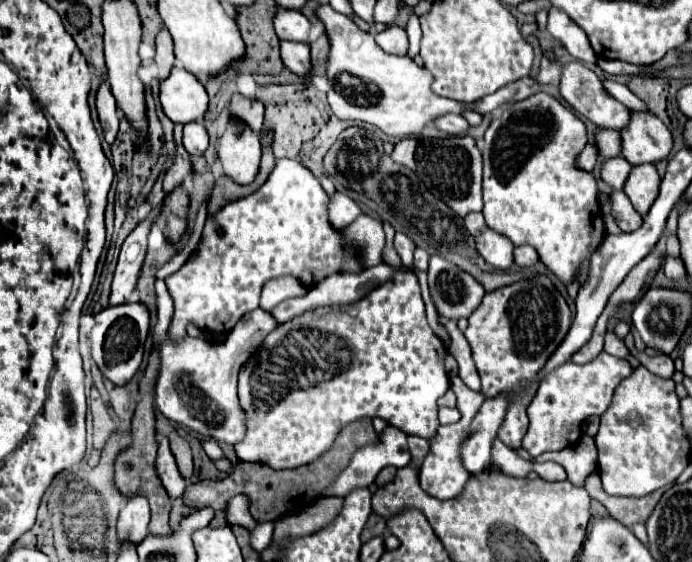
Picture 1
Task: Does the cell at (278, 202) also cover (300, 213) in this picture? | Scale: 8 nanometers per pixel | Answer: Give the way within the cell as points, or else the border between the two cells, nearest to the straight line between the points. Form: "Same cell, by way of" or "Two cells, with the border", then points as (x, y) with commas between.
Same cell, by way of (285, 204)

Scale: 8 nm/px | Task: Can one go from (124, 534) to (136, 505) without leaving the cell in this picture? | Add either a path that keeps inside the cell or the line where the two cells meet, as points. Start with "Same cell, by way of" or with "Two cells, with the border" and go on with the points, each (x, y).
Same cell, by way of (127, 518)

